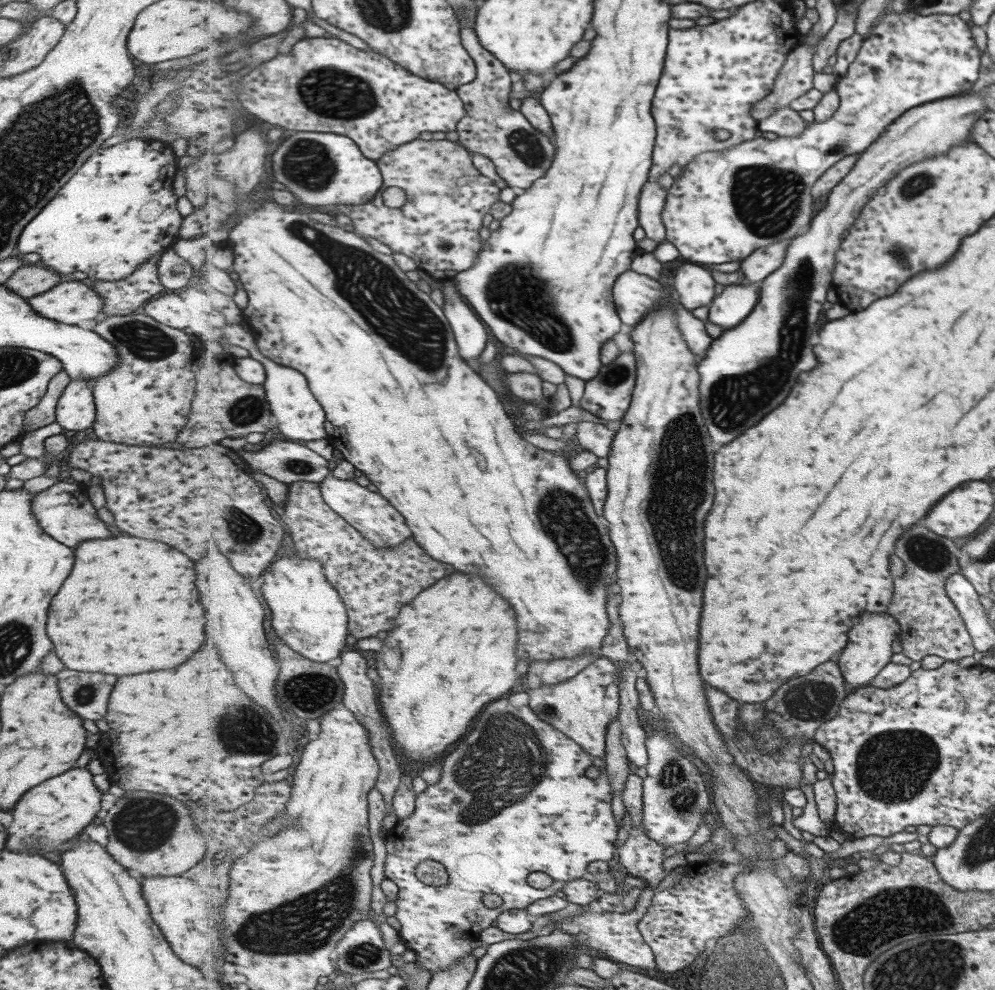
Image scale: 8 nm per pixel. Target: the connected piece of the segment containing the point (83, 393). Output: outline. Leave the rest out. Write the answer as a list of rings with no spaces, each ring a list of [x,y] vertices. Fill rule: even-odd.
[[[83,379],[70,380],[59,395],[54,416],[55,423],[70,434],[91,427],[95,404],[89,383]]]

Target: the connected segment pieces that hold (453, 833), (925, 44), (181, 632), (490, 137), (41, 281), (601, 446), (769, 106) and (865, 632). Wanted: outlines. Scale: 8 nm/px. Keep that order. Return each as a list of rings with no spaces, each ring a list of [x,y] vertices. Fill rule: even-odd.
[[[505,698],[489,704],[489,708],[485,708],[481,718],[477,720],[475,730],[469,734],[467,744],[461,744],[453,754],[449,754],[449,764],[447,760],[443,764],[445,766],[441,770],[443,774],[440,781],[427,786],[422,793],[416,795],[416,809],[411,816],[398,820],[393,838],[387,838],[389,858],[387,873],[384,874],[386,879],[393,880],[400,887],[395,916],[401,921],[401,942],[406,949],[417,954],[416,962],[431,973],[449,970],[454,964],[461,962],[462,958],[471,955],[471,942],[479,943],[479,934],[491,928],[491,922],[499,919],[503,912],[512,909],[528,910],[533,903],[563,892],[567,883],[583,879],[592,862],[614,858],[617,855],[617,832],[620,828],[613,814],[614,790],[607,774],[606,759],[587,753],[578,742],[545,722],[529,704],[515,707]],[[589,766],[600,769],[597,779],[587,777]],[[511,792],[521,794],[511,800],[505,814],[505,800]],[[428,858],[447,866],[447,886],[433,888],[417,878],[417,865]],[[533,872],[549,875],[553,884],[543,890],[529,886],[527,878]],[[485,894],[497,894],[502,898],[503,904],[499,908],[487,908],[483,904]]]
[[[885,12],[871,28],[855,62],[837,78],[835,90],[841,102],[833,118],[827,122],[809,123],[799,136],[778,136],[774,140],[757,137],[723,152],[704,152],[695,162],[681,166],[680,175],[667,190],[667,204],[663,211],[667,240],[687,262],[708,267],[735,260],[741,263],[757,248],[798,237],[816,216],[813,186],[827,170],[846,156],[865,153],[900,114],[940,98],[955,97],[971,88],[977,80],[977,68],[979,52],[967,24],[958,15]]]
[[[135,536],[85,540],[75,548],[73,568],[49,604],[47,638],[69,670],[125,676],[177,666],[203,642],[203,610],[193,582],[193,562],[167,544]]]
[[[465,13],[457,15],[462,28],[460,34],[462,42],[476,62],[478,70],[476,80],[456,89],[468,110],[457,127],[458,141],[474,153],[481,153],[491,158],[496,164],[499,176],[513,190],[527,191],[532,188],[536,180],[548,173],[553,161],[556,160],[556,143],[549,135],[537,130],[520,110],[511,108],[509,96],[515,81],[511,70],[480,44],[480,38],[471,19]]]
[[[23,263],[3,285],[16,295],[28,299],[53,288],[57,282],[59,282],[59,275],[51,269]]]
[[[581,422],[575,436],[580,444],[579,449],[588,450],[597,457],[608,459],[616,432],[607,428],[605,424]]]
[[[798,46],[789,54],[774,91],[752,108],[755,120],[764,121],[813,88],[815,52],[816,48],[811,46]]]
[[[865,612],[862,614],[861,622],[856,624],[857,628],[850,630],[850,641],[844,648],[844,652],[837,658],[840,670],[843,671],[850,691],[867,687],[869,682],[877,676],[878,672],[889,664],[891,652],[891,642],[898,638],[900,628],[895,624],[895,618],[886,612]]]

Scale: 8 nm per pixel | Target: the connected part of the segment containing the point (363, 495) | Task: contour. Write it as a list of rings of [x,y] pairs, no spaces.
[[[331,474],[320,485],[325,502],[348,520],[353,528],[357,528],[371,542],[374,542],[376,547],[396,547],[413,536],[405,518],[393,508],[393,504],[387,498],[383,498],[377,492],[371,492],[365,486],[360,486],[355,479],[340,479]]]

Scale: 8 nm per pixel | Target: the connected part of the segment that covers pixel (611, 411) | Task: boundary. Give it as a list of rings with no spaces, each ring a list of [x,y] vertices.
[[[625,351],[615,362],[604,364],[600,373],[587,381],[581,408],[605,421],[623,421],[636,390],[633,366],[633,352]]]

